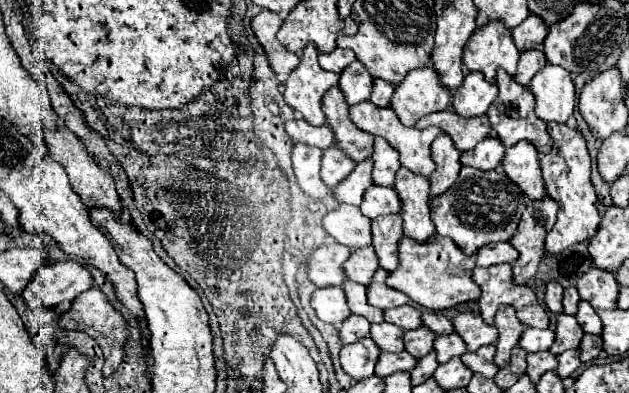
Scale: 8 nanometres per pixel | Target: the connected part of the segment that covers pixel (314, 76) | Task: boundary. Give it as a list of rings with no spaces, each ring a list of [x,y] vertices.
[[[308,44],[300,56],[298,68],[288,76],[284,100],[298,110],[312,126],[326,124],[322,110],[322,96],[328,88],[338,84],[338,74],[322,70],[318,64],[318,48]]]

